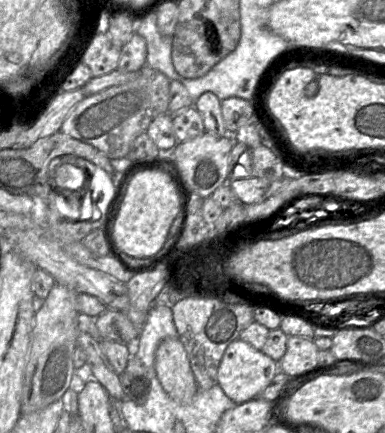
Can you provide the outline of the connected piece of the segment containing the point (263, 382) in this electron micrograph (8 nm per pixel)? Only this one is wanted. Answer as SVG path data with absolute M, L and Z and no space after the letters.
M236 339L226 348L220 361L217 381L224 393L235 403L242 404L259 397L278 372L278 363L249 343Z

